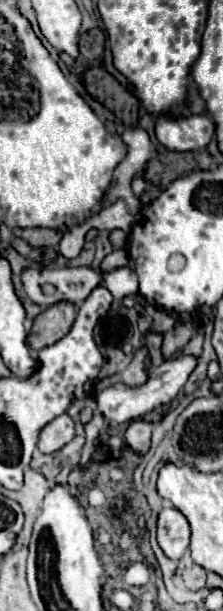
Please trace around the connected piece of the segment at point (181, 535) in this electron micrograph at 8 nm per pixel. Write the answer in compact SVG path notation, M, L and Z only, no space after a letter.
M164 507L158 517L158 543L166 557L170 559L182 559L188 545L190 545L190 525L186 517L174 509Z

